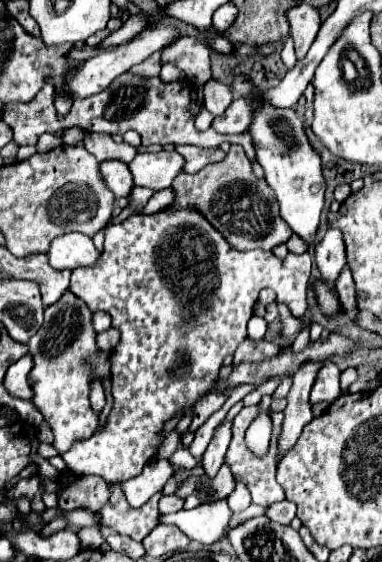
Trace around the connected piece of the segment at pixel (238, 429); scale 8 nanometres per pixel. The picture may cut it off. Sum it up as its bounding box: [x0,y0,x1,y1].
[226,406,284,506]

